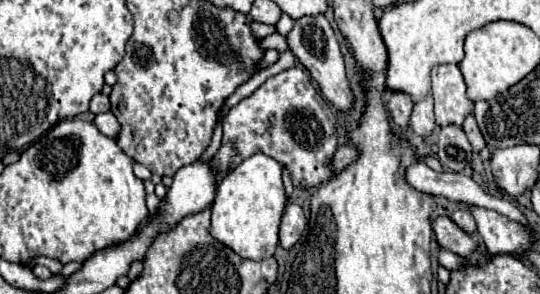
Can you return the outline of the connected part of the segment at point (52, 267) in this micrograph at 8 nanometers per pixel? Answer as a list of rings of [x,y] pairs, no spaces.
[[[38,256],[34,258],[27,262],[25,266],[32,269],[37,264],[46,266],[51,271],[52,274],[58,274],[63,267],[63,265],[59,261],[49,259],[48,257],[45,256]]]

